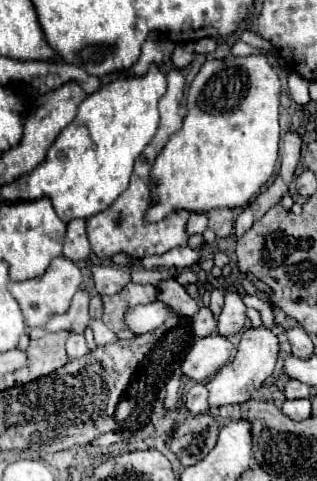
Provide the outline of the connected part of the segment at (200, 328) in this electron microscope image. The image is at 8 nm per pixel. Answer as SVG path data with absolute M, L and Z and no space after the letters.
M202 305L200 311L192 317L192 325L194 325L194 335L196 337L208 337L216 331L216 317L212 315L210 307Z

